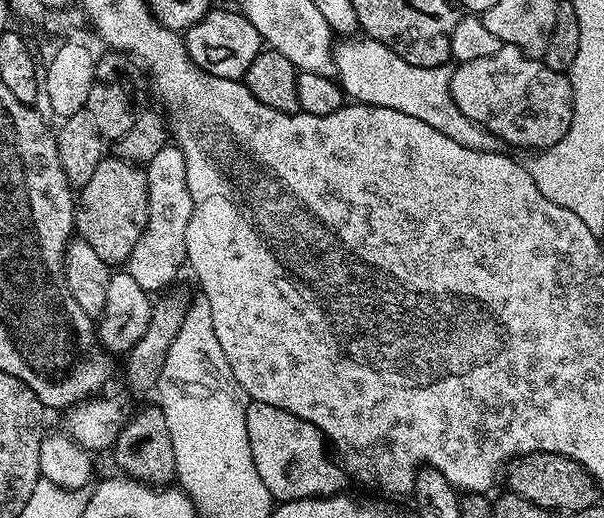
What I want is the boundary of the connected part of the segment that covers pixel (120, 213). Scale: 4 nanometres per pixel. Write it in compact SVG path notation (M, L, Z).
M112 155L101 158L99 167L91 175L91 183L80 186L75 197L73 228L82 241L91 243L99 259L117 267L128 262L135 243L147 227L147 179L142 166Z

